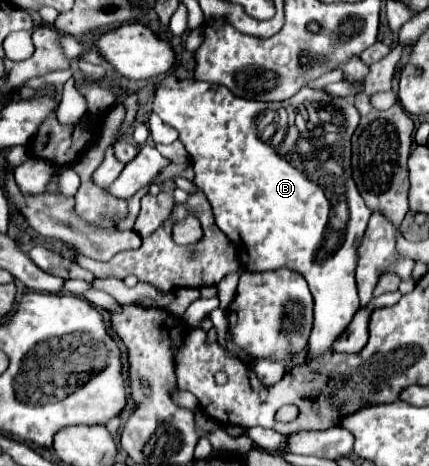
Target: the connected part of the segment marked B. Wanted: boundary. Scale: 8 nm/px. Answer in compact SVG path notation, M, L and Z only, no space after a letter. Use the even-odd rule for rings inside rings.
M166 74L156 84L152 106L155 114L178 130L180 140L184 142L194 162L194 184L210 200L216 226L226 236L230 236L232 242L236 242L236 252L242 266L248 268L248 272L290 268L306 278L314 296L314 328L310 334L308 358L312 360L332 352L332 344L340 338L340 334L344 334L356 310L360 308L354 280L356 250L372 214L372 210L368 210L360 198L356 182L352 182L350 136L358 128L360 120L352 100L332 96L322 88L302 88L296 96L284 102L258 102L238 98L226 86L200 82L194 78L180 80L174 74ZM266 130L272 132L270 138L264 136ZM342 198L348 204L350 218L346 228L340 230L338 242L334 244L328 242L330 212Z

